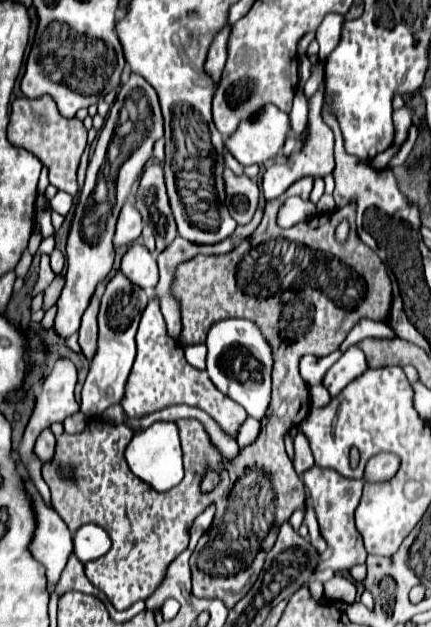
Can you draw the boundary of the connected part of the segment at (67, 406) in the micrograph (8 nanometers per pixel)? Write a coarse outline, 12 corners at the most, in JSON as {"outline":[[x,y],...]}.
{"outline":[[59,357],[37,395],[19,443],[31,481],[49,509],[51,493],[33,455],[37,435],[79,411],[77,367]]}

